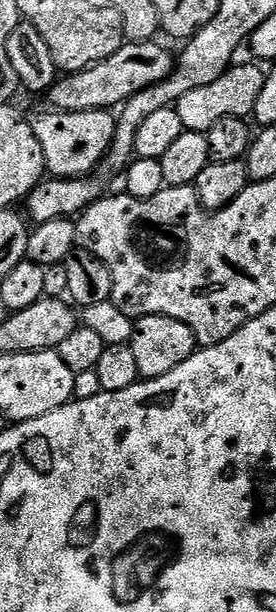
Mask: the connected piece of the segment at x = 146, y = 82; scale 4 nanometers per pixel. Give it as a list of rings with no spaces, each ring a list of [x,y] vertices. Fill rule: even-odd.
[[[158,41],[149,43],[123,42],[112,57],[100,61],[83,71],[71,71],[55,79],[50,90],[45,92],[49,106],[56,111],[104,111],[121,108],[136,93],[156,85],[174,72],[175,52],[161,47]]]

